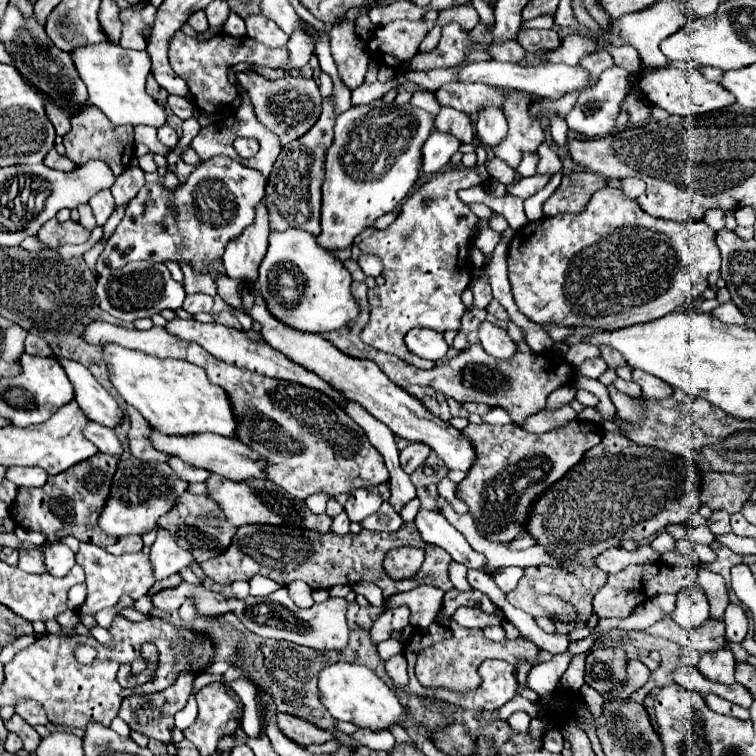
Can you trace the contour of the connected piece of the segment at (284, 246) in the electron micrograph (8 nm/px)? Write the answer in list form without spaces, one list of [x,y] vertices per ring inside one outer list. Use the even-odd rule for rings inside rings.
[[[288,228],[286,232],[272,232],[270,234],[268,252],[266,252],[266,256],[264,256],[258,272],[260,272],[260,286],[256,282],[256,288],[266,298],[268,310],[272,312],[272,316],[276,316],[276,320],[280,320],[282,324],[288,324],[290,328],[296,328],[300,332],[324,334],[324,332],[332,332],[336,328],[348,326],[348,322],[356,320],[356,314],[360,314],[360,304],[358,304],[358,300],[350,292],[350,284],[352,284],[350,272],[344,268],[344,264],[332,252],[320,248],[316,244],[316,238],[310,236],[304,230]],[[280,264],[292,264],[292,266],[300,268],[302,274],[304,274],[304,278],[306,278],[304,292],[302,292],[302,296],[298,300],[298,306],[294,306],[294,308],[282,306],[270,294],[268,274],[276,266],[280,266]]]

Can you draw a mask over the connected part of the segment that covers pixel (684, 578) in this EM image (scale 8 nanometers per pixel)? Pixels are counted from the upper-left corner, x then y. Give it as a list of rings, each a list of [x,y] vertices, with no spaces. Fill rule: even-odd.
[[[634,564],[634,566],[624,568],[618,574],[608,576],[608,582],[596,594],[594,612],[598,612],[600,616],[608,616],[608,618],[626,618],[638,604],[646,602],[648,598],[656,594],[662,594],[662,592],[678,594],[682,588],[696,586],[696,578],[698,578],[698,570],[694,566],[670,568],[666,564]]]

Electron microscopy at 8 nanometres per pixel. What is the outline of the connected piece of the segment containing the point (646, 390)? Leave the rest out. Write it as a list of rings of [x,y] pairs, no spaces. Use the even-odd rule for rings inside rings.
[[[634,370],[632,378],[642,388],[642,396],[646,400],[662,400],[662,398],[672,396],[672,386],[666,384],[664,380],[658,380],[652,374],[646,374],[642,370]]]

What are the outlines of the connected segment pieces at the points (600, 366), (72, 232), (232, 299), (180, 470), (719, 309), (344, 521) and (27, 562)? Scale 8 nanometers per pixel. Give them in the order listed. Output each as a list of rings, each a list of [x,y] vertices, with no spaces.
[[[598,356],[598,358],[590,358],[590,360],[584,360],[580,366],[578,366],[578,372],[588,376],[588,378],[598,378],[606,372],[606,362]]]
[[[50,218],[40,228],[38,236],[48,248],[58,248],[64,244],[86,244],[90,240],[92,232],[86,230],[80,222],[74,222],[74,220],[58,222],[56,218]]]
[[[222,276],[216,280],[218,294],[234,308],[240,308],[240,284],[236,280],[230,280],[228,276]]]
[[[168,458],[168,464],[170,468],[182,478],[182,480],[188,480],[188,482],[204,482],[210,472],[208,470],[202,470],[202,468],[196,468],[196,466],[190,466],[178,458]]]
[[[726,302],[726,304],[720,304],[712,310],[712,314],[720,320],[720,322],[726,322],[726,324],[738,324],[738,326],[744,326],[746,324],[746,318],[742,316],[742,312],[738,310],[736,304],[732,302]]]
[[[342,512],[342,514],[338,514],[338,516],[334,518],[334,522],[332,522],[332,532],[336,532],[336,534],[346,534],[346,532],[350,532],[350,520],[348,520],[348,514],[346,514],[346,512]]]
[[[28,548],[28,550],[20,550],[20,562],[18,568],[30,574],[42,574],[46,572],[44,568],[44,554],[36,548]]]

